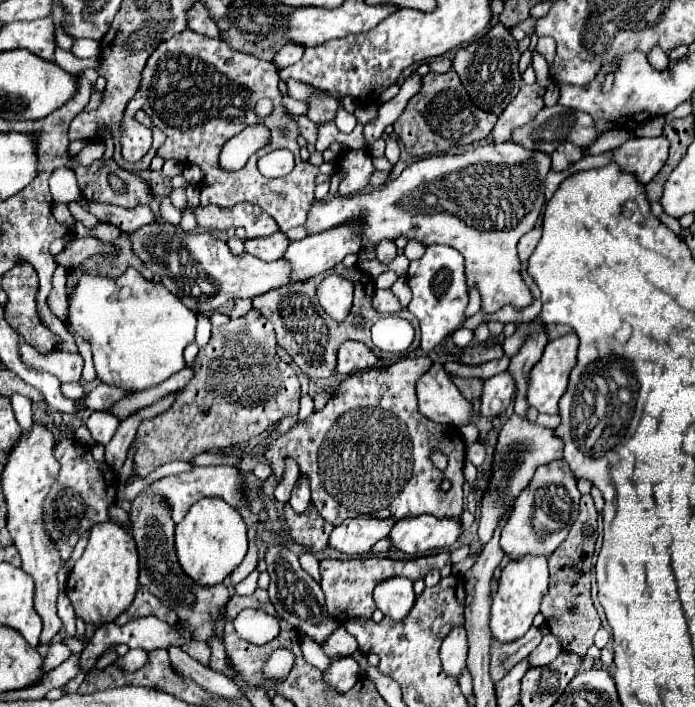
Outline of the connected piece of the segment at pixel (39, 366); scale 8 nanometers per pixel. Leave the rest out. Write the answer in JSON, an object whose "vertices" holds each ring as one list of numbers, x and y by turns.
{"vertices":[[18,334,18,354,22,362,34,370,50,372,60,382,78,382,82,374,82,356,80,354,64,354,64,352,52,352,52,354,40,354,28,342,24,342]]}

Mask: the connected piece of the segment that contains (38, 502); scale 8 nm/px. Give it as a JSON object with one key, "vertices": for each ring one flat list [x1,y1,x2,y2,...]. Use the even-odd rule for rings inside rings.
{"vertices":[[34,422,28,432,22,432,16,446,8,454,8,462,2,470,2,490,8,508,8,532,14,538,14,546,22,558,22,570,26,570,36,584,34,608,44,622,44,630,40,642,50,642,52,636,62,628,62,622,56,614,56,598,58,598,58,570,62,568,60,552,48,532,44,532,44,498,48,496,52,482,56,482,56,474,60,472,60,464,56,462,52,450,56,446,54,434,40,422]]}

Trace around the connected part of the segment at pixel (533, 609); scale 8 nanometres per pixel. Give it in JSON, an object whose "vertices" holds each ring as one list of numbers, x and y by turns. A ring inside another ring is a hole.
{"vertices":[[524,556,512,560,500,574,498,592,492,598,490,630,500,642,512,642,528,632,534,616,540,612,540,602,548,592,548,558,546,556]]}

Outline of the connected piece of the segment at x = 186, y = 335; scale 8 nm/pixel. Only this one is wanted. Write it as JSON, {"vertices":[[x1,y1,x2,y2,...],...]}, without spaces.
{"vertices":[[134,268,118,278,80,270,68,304,68,326,90,342,96,374,102,382,126,390,146,390,186,366,182,352,194,342,198,314,188,310,162,282,146,280]]}

